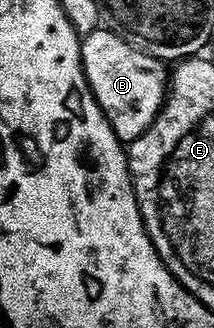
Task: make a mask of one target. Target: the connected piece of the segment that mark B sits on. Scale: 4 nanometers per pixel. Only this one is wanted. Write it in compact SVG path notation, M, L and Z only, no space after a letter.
M103 27L82 38L80 58L90 91L117 141L130 143L138 139L148 130L150 123L154 123L160 108L164 106L170 80L165 62L130 47L130 43Z

